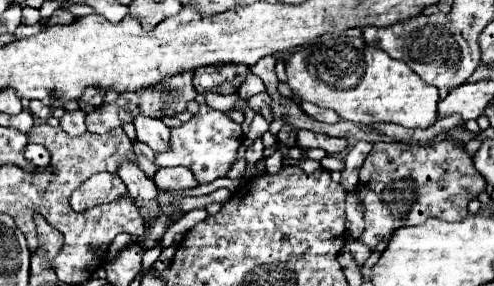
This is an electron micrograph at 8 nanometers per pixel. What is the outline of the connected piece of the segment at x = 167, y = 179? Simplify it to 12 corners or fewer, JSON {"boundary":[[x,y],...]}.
{"boundary":[[185,167],[159,169],[159,191],[197,187],[193,173]]}

